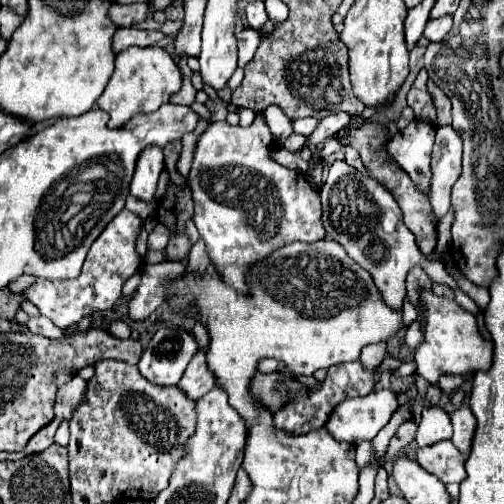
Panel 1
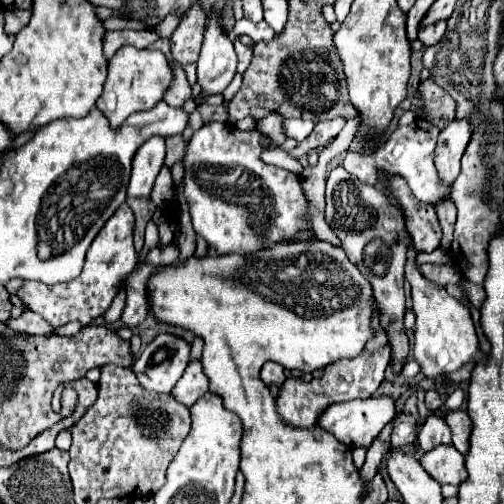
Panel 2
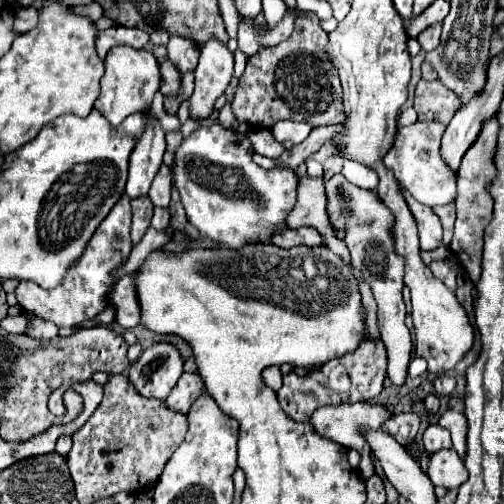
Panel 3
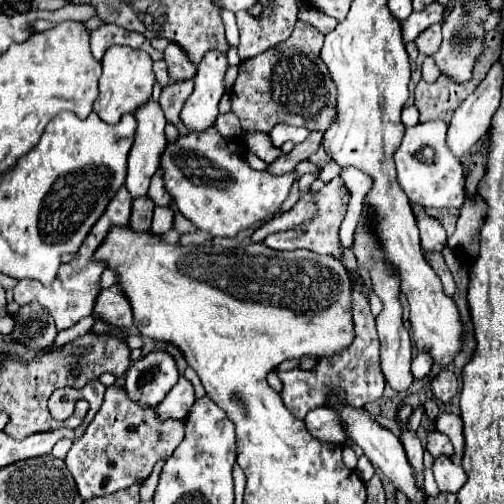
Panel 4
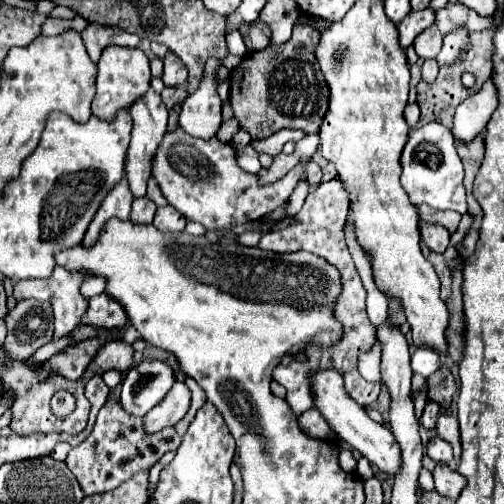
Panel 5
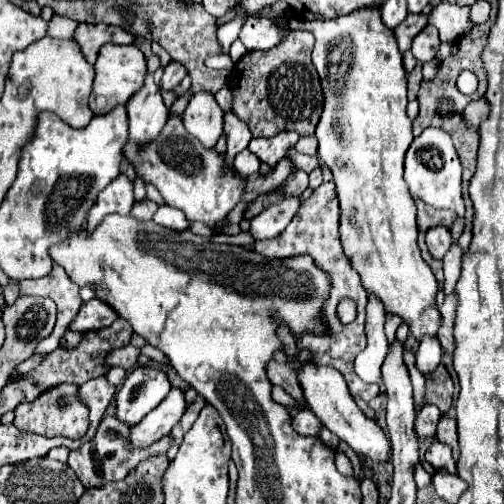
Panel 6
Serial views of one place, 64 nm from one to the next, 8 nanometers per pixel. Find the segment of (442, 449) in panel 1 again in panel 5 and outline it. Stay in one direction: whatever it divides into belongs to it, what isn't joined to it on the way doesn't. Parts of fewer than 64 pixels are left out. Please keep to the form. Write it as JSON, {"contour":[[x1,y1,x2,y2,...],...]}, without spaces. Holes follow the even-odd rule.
{"contour":[[436,464,434,482,436,482,436,490,442,496,448,496,448,498,454,498,454,500,458,498,462,488,466,486,466,478,460,472,452,470,448,464]]}

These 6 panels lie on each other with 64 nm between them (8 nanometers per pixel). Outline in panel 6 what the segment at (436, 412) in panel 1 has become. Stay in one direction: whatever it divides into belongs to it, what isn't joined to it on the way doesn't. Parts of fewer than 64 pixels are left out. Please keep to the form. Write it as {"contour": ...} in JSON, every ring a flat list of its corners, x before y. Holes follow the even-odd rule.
{"contour":[[434,440,428,448,428,452,424,454,424,458,438,470,444,468,448,472,456,472,456,462,452,458,452,450,446,444,440,444,438,440]]}

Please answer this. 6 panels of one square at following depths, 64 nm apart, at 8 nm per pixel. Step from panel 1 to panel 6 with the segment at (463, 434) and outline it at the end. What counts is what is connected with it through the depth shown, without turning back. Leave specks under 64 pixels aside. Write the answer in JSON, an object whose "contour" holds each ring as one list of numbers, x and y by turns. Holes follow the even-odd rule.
{"contour":[[442,416,438,422,438,434,436,438,448,446,452,446,452,454,458,458,458,430,456,430,456,420]]}

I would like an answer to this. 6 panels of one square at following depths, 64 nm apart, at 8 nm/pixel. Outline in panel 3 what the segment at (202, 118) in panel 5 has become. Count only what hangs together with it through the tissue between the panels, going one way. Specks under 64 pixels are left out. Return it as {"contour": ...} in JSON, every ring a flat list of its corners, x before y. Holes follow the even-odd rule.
{"contour":[[212,38,202,46,194,74,196,88,190,98,190,116,200,120,210,116,216,98,222,96,230,84,234,74,234,54,224,42]]}

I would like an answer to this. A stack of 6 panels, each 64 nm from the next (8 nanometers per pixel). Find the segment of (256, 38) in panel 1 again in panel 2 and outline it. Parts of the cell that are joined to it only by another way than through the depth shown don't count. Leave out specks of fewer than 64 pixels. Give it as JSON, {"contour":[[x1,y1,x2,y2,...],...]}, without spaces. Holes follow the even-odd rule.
{"contour":[[239,36,236,37,234,42,235,52,238,57,237,72,243,74,253,57,253,47,248,47,241,43]]}

